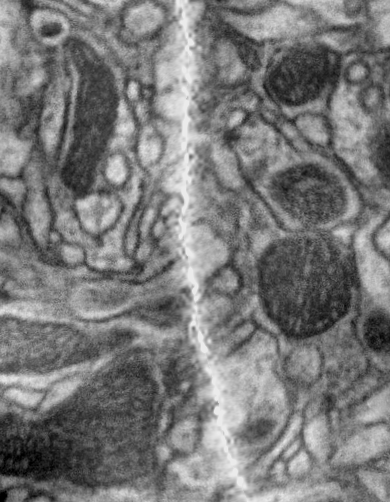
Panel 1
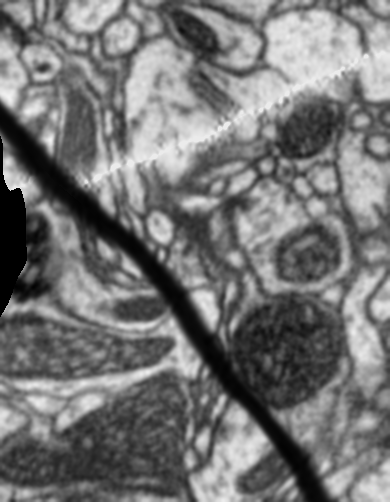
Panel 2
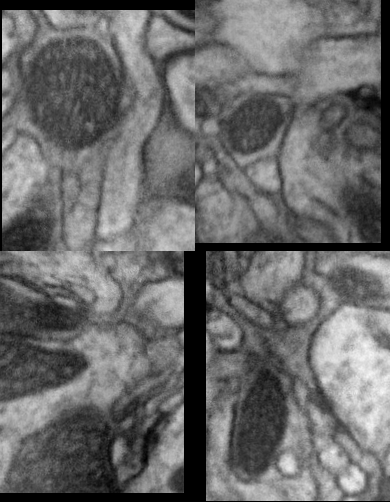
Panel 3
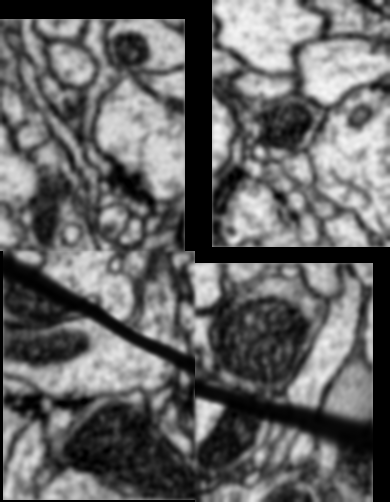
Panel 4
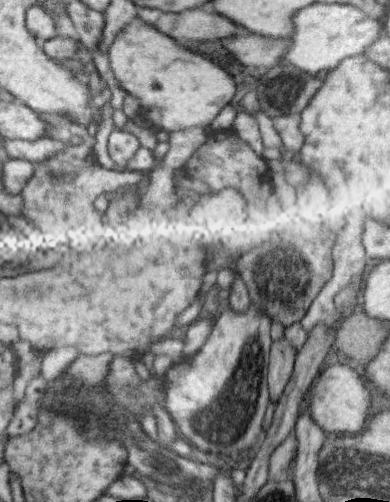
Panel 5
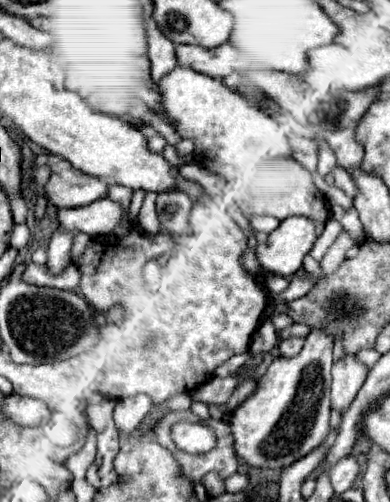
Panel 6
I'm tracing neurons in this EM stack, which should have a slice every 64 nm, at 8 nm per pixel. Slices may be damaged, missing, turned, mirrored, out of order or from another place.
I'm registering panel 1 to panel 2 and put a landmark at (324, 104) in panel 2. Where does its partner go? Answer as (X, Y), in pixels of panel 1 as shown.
(320, 53)

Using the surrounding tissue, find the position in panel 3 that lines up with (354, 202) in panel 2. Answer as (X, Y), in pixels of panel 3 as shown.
(296, 199)

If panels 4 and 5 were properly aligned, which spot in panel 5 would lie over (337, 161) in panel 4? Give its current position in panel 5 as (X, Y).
(325, 134)

